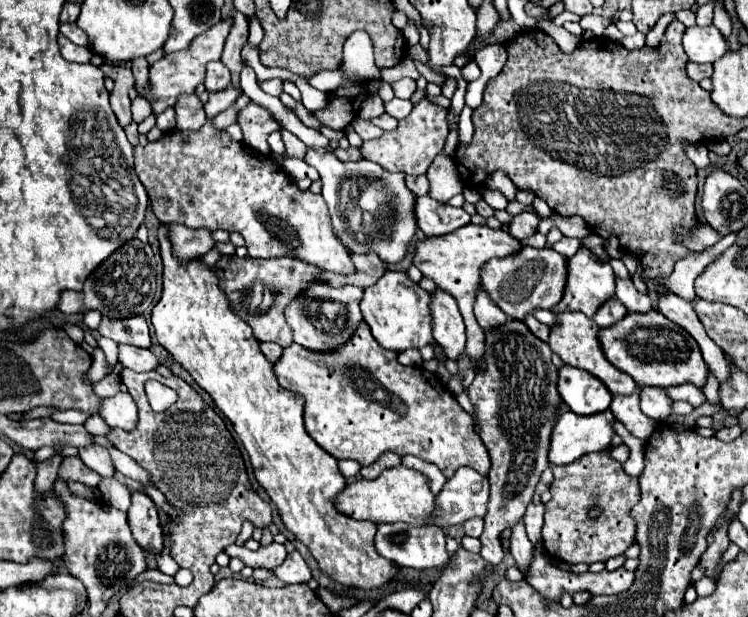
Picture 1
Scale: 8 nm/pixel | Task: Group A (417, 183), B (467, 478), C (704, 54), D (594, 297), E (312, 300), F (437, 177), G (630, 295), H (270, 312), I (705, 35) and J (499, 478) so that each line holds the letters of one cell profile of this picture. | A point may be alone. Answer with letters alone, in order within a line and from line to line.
A
B
C I
D
E
F
G
H
J

